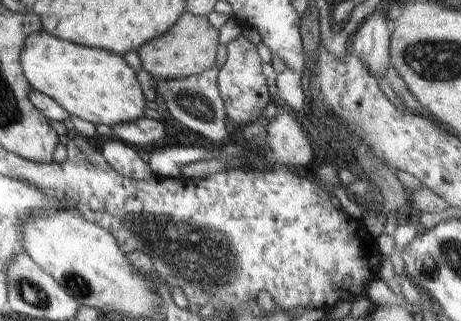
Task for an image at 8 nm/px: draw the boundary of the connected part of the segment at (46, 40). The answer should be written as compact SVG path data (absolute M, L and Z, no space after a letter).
M45 31L30 33L20 53L23 75L32 89L52 97L70 115L93 124L114 125L143 118L145 97L133 69L123 56L79 45Z

